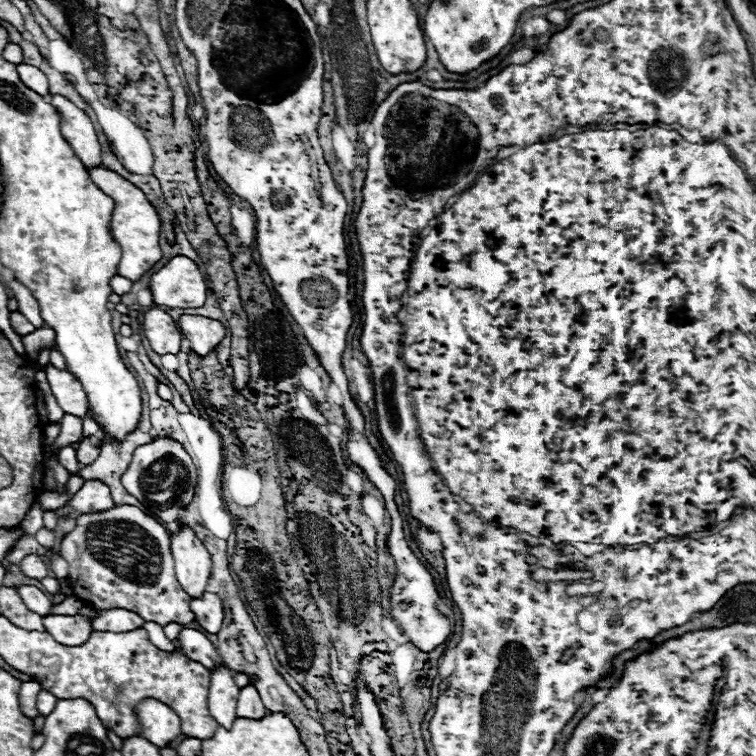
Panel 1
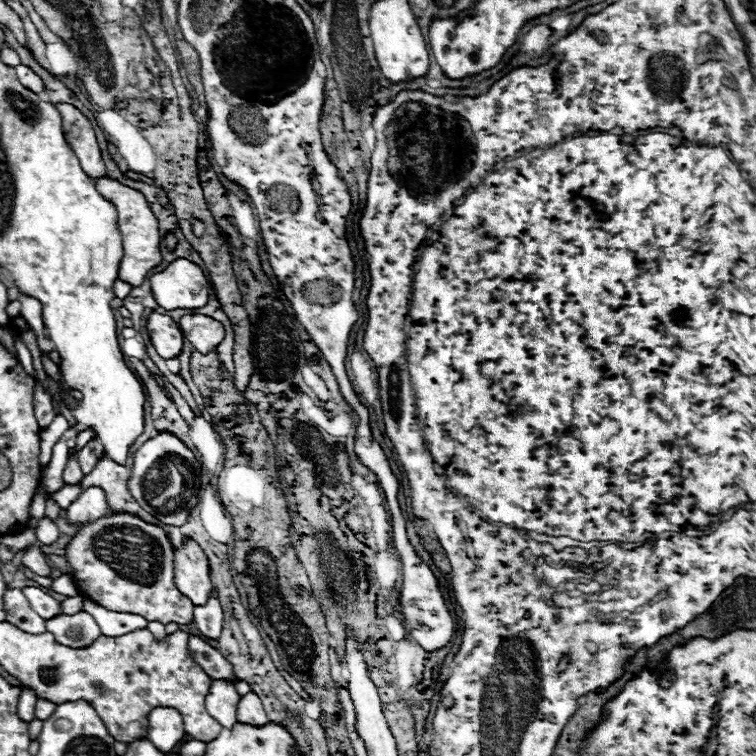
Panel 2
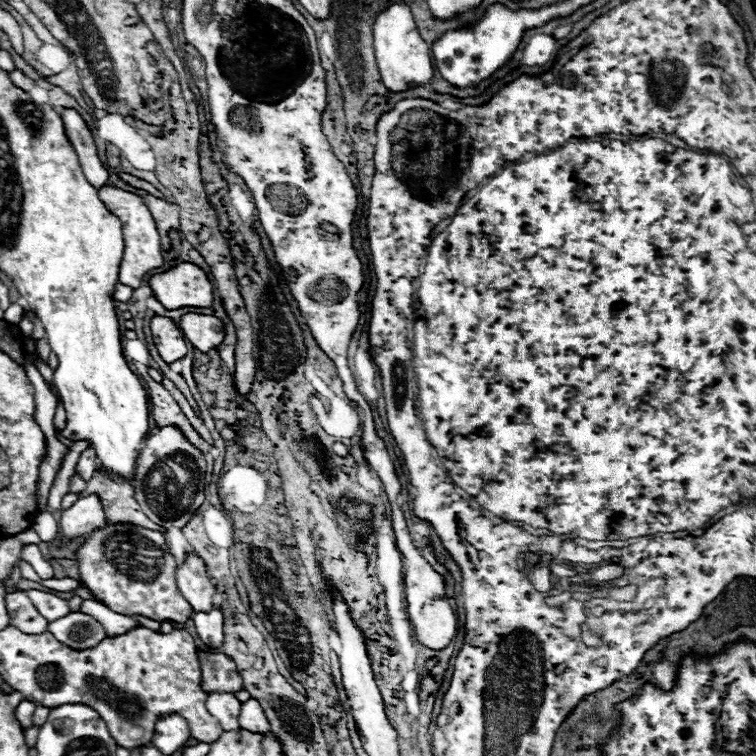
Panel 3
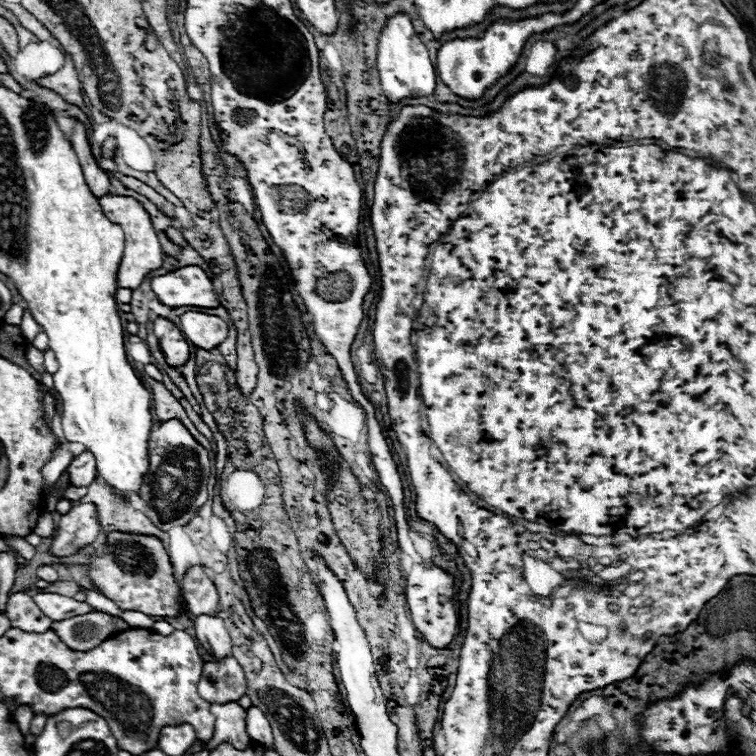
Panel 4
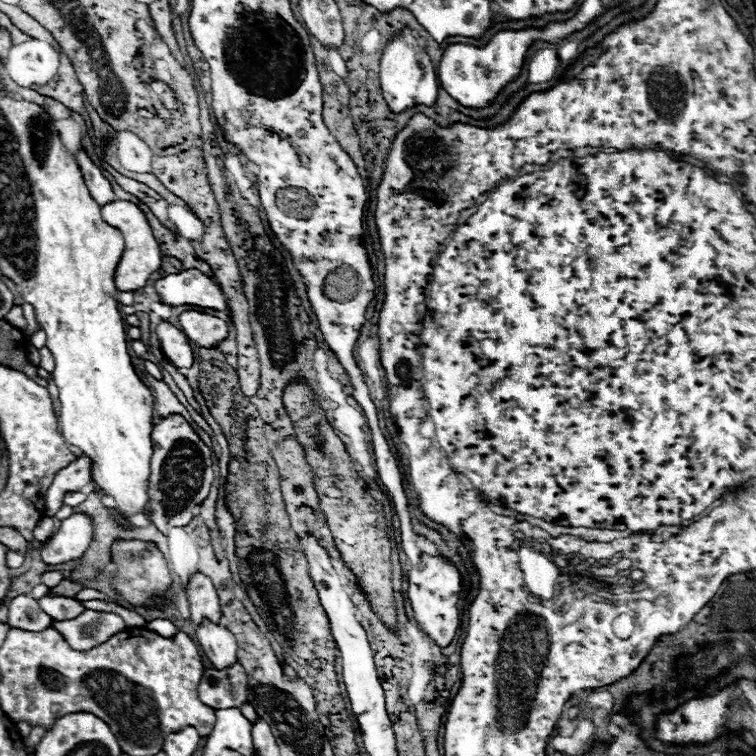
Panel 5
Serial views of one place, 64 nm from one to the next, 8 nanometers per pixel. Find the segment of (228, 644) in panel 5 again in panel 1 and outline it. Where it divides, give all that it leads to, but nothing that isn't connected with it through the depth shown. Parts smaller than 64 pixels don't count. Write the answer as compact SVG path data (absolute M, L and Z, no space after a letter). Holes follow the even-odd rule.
M204 592L202 600L192 600L190 608L196 616L196 622L208 632L208 634L218 634L222 620L224 620L224 608L222 608L222 600L218 598L218 594L210 594Z

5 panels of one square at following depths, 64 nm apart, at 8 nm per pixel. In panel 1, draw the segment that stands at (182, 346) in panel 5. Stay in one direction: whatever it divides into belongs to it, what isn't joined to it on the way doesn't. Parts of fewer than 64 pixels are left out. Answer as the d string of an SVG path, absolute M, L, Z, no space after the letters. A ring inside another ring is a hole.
M150 308L144 314L144 336L148 338L150 346L158 354L178 354L182 332L178 324L160 308Z

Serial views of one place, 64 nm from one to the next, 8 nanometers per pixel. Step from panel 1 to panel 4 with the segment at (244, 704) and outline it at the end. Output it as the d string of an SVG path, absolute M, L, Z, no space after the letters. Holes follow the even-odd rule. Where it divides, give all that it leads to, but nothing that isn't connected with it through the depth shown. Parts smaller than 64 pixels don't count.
M252 706L246 714L246 730L250 734L250 738L256 742L256 744L262 744L264 748L274 748L274 738L272 738L272 730L270 730L270 724L266 720L266 716L256 708Z

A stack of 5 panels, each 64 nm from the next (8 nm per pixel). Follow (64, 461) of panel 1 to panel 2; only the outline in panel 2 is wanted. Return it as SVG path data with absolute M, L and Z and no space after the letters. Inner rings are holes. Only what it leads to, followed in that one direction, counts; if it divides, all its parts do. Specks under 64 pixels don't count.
M74 456L72 460L68 460L68 464L64 468L64 482L66 484L80 484L82 478L84 478L84 474L82 474L80 466L76 464L76 456Z

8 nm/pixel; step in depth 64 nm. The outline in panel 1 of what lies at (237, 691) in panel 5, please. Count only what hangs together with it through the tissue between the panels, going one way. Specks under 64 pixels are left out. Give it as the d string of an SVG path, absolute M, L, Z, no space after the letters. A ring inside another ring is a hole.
M184 628L178 636L178 644L180 644L182 652L186 652L186 656L190 656L190 660L198 660L210 672L216 666L222 666L222 658L218 656L214 644L202 632Z

